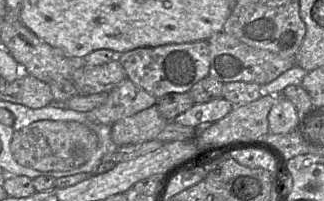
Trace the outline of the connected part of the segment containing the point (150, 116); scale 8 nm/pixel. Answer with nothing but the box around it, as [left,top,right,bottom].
[111,105,167,147]

